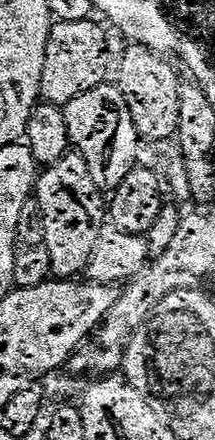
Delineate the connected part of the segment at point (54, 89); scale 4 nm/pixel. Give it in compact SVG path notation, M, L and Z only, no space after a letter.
M88 18L58 21L51 26L42 74L41 98L45 102L65 105L80 97L80 93L88 93L88 89L96 89L107 82L106 59L112 55L105 41L107 28L94 22L93 18Z

